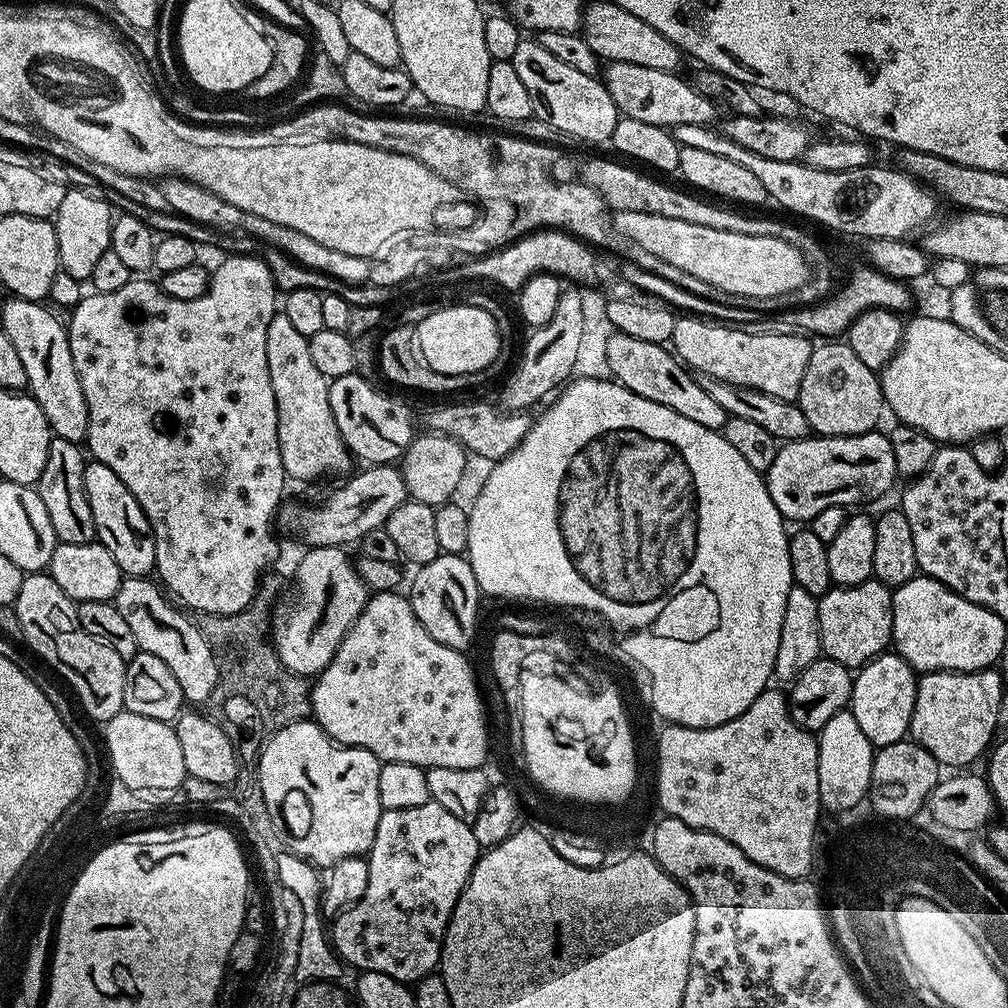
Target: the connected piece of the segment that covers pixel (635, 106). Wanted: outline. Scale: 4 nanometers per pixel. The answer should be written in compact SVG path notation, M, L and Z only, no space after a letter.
M611 62L605 68L602 83L621 117L638 118L638 122L650 122L659 128L674 130L680 124L707 125L708 119L718 111L713 101L697 92L689 81L687 84L682 77L676 76L675 71L634 66L634 62Z

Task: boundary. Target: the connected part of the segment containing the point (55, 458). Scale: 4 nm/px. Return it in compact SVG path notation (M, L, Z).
M54 438L46 454L46 466L38 481L38 491L42 503L46 505L46 514L50 514L50 526L61 544L90 544L96 540L94 514L84 489L85 453L80 453L81 445L74 440Z

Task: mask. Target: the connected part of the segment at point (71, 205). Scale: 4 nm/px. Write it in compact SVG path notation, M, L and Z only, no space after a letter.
M77 190L65 191L62 206L58 206L54 217L60 271L81 282L91 281L98 258L111 249L113 219L114 208L104 198L90 197Z

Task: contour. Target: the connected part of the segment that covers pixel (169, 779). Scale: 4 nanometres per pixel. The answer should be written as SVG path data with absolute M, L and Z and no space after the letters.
M125 710L107 721L105 728L108 728L104 732L104 740L108 743L112 772L126 786L148 794L171 794L183 782L186 773L182 762L182 746L178 746L178 734L171 723Z

